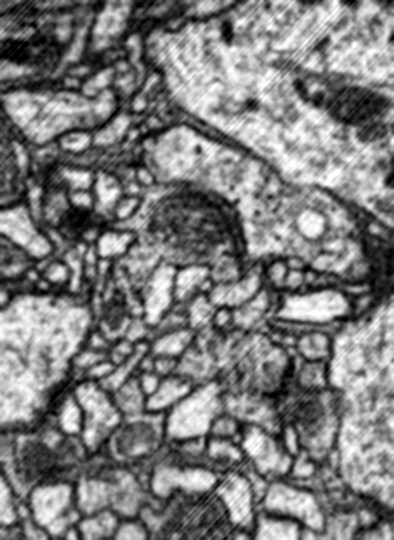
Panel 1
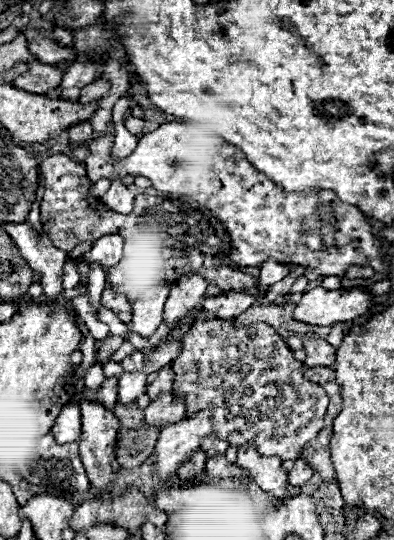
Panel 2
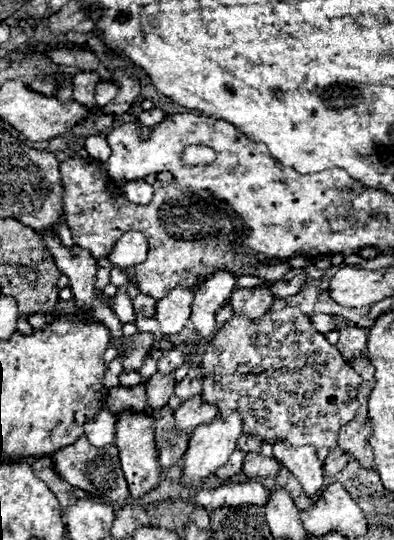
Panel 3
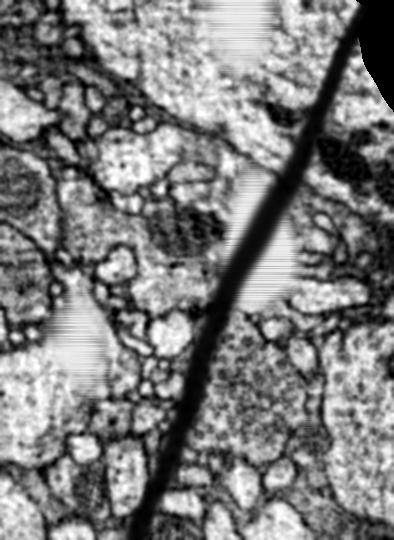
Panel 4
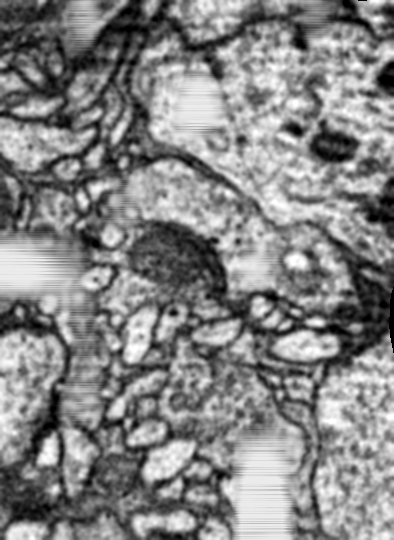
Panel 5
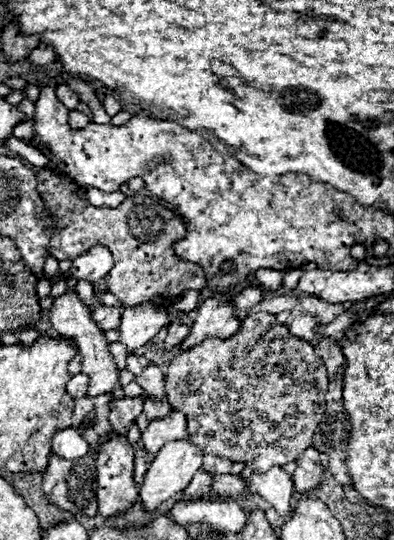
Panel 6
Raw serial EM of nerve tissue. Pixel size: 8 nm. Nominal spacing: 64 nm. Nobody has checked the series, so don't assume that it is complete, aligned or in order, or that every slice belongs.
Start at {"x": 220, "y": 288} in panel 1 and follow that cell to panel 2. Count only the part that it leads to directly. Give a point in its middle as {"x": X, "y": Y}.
{"x": 228, "y": 305}

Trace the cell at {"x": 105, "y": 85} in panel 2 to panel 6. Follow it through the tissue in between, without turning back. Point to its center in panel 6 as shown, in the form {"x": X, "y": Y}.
{"x": 70, "y": 99}

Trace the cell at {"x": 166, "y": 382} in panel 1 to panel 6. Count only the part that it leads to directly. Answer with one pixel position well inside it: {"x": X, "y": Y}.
{"x": 172, "y": 428}

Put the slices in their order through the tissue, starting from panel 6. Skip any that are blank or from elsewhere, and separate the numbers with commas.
6, 4, 3, 2, 5, 1

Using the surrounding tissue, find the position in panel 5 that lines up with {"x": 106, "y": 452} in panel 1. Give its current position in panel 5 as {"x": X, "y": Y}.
{"x": 85, "y": 483}

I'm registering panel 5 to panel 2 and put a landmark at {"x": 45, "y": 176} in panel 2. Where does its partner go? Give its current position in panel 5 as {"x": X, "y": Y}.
{"x": 33, "y": 205}

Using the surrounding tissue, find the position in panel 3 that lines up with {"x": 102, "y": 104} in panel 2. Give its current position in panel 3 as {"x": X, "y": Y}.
{"x": 118, "y": 100}

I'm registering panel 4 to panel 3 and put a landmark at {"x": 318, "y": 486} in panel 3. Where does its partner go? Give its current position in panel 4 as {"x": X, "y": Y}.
{"x": 259, "y": 493}

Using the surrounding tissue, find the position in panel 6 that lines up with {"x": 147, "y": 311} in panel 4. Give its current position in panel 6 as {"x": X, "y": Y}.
{"x": 122, "y": 300}

